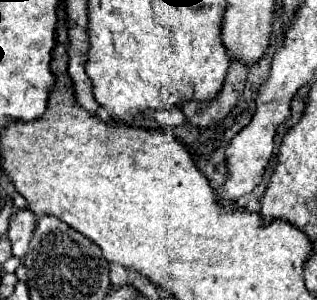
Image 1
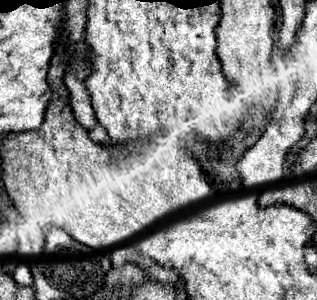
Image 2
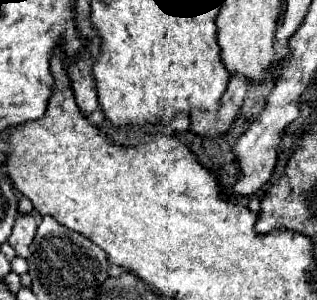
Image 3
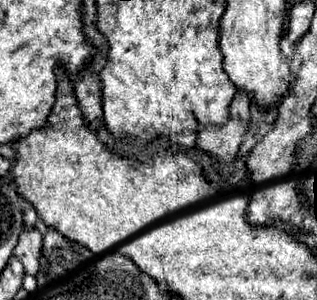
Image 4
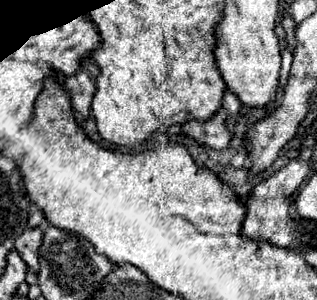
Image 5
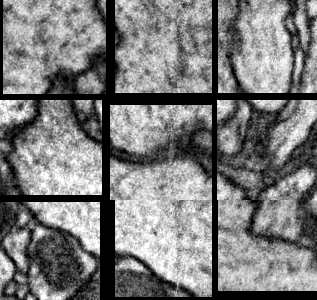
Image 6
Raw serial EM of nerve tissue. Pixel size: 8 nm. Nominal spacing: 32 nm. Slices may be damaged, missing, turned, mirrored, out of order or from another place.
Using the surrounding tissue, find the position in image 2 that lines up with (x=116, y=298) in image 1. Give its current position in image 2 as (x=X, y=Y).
(x=118, y=284)

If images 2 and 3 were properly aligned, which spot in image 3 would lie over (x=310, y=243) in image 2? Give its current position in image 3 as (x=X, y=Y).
(x=310, y=265)

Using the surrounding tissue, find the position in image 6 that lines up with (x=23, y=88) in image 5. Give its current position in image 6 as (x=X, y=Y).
(x=32, y=85)

